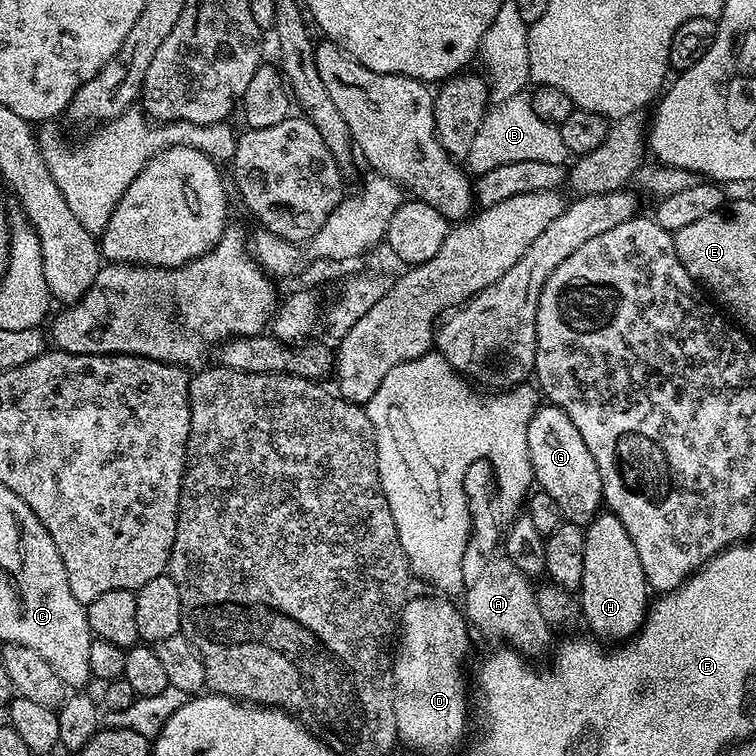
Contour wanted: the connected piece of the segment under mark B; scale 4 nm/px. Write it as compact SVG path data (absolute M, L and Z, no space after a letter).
M520 93L499 101L485 113L482 126L478 128L478 133L470 144L466 166L473 175L479 176L510 162L540 160L563 164L568 157L559 127L539 118L531 99L525 93Z

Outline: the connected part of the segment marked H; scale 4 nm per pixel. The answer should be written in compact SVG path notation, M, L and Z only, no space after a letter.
M601 510L583 529L582 582L578 589L580 614L593 637L624 642L636 635L650 607L648 579L626 526L610 511Z

